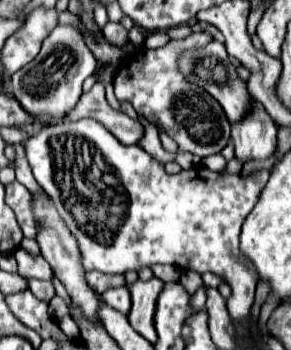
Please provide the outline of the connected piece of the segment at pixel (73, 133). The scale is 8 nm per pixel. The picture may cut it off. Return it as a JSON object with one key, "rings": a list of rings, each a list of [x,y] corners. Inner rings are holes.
{"rings":[[[83,118],[83,120],[75,120],[75,122],[61,122],[61,126],[47,126],[45,130],[39,130],[25,144],[25,154],[27,154],[27,160],[29,160],[31,168],[33,168],[33,172],[35,172],[37,182],[51,196],[51,200],[53,200],[59,216],[65,220],[67,228],[77,238],[79,250],[81,250],[81,256],[83,256],[83,262],[85,262],[85,270],[97,270],[97,272],[105,272],[105,274],[125,274],[127,270],[137,270],[141,266],[151,266],[151,264],[159,262],[159,264],[173,264],[173,266],[181,266],[181,268],[191,268],[191,270],[195,270],[199,274],[203,274],[203,272],[215,272],[221,278],[225,278],[229,282],[229,286],[231,286],[232,294],[227,300],[227,308],[231,320],[235,320],[239,326],[243,326],[245,320],[249,320],[251,306],[253,306],[253,300],[255,300],[257,278],[253,278],[253,274],[249,274],[249,270],[245,270],[245,266],[241,266],[241,262],[237,262],[239,234],[241,234],[241,224],[245,222],[247,214],[253,210],[255,202],[259,200],[259,192],[263,190],[263,186],[269,180],[269,172],[267,170],[251,174],[249,178],[231,176],[231,174],[225,174],[225,172],[211,172],[205,166],[193,166],[189,170],[181,170],[179,174],[167,174],[163,170],[163,166],[155,158],[151,158],[143,148],[121,144],[101,122],[97,122],[93,118]],[[83,172],[97,172],[95,184],[93,184],[93,180],[87,180]]]}

